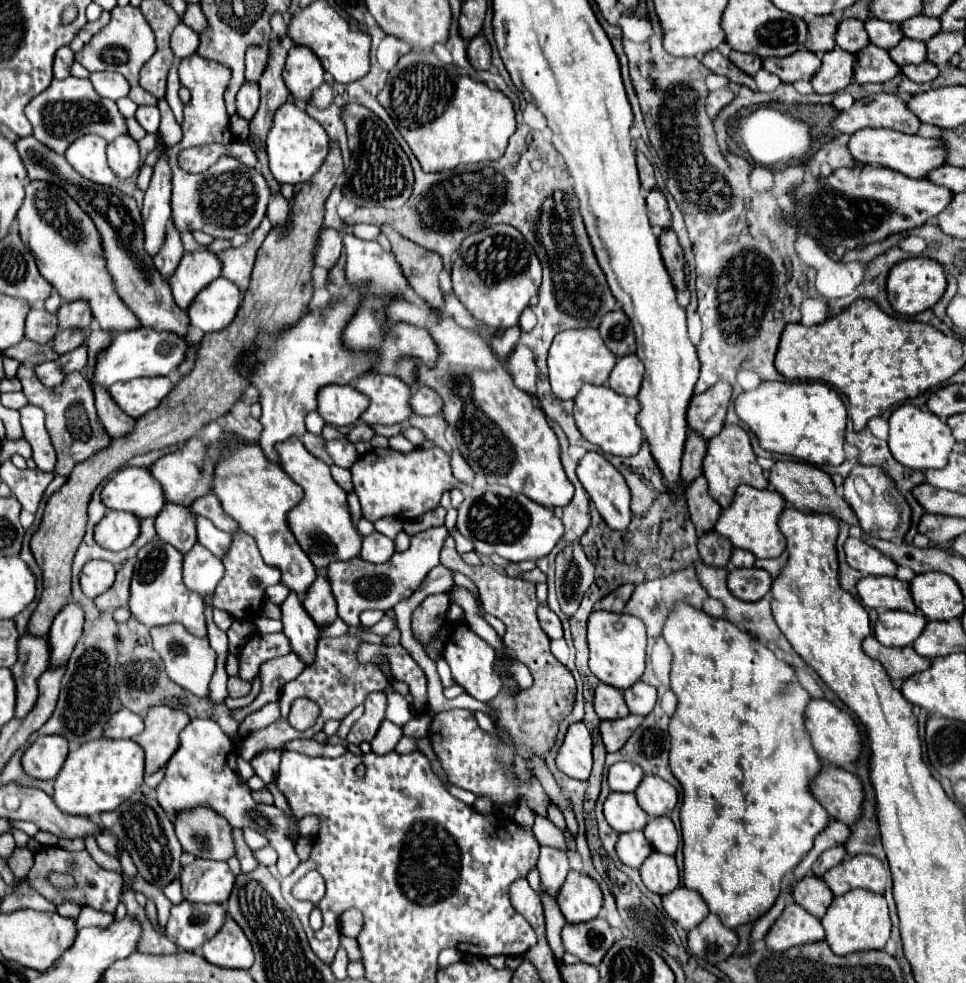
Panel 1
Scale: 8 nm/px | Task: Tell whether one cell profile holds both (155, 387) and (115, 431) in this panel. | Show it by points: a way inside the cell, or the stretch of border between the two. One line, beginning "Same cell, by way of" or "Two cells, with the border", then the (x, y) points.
Two cells, with the border (108, 389), (113, 402), (125, 414), (136, 419)

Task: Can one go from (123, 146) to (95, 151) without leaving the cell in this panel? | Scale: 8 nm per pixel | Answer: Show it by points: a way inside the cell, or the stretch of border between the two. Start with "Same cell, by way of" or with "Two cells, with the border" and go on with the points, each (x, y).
Two cells, with the border (108, 143), (106, 149), (107, 160), (109, 166), (111, 167), (111, 170), (113, 170), (113, 172), (115, 173), (117, 180)

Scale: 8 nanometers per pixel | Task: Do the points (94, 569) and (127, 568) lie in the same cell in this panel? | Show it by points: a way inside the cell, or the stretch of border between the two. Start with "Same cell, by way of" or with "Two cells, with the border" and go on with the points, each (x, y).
Two cells, with the border (94, 599), (103, 595), (113, 586), (116, 570)

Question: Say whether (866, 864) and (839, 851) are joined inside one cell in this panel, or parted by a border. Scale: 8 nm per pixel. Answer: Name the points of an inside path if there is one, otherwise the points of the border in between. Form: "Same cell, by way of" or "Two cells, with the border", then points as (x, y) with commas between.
Two cells, with the border (822, 878), (829, 870), (831, 870), (831, 868), (838, 866), (841, 862), (844, 862), (844, 859), (848, 857)

